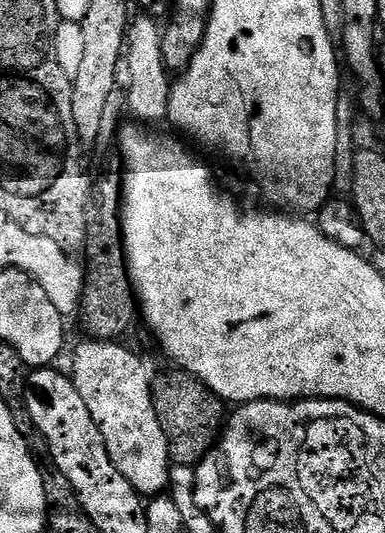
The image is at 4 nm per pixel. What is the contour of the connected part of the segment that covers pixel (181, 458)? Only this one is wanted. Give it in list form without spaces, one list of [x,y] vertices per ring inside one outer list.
[[[170,370],[156,375],[151,382],[153,410],[157,410],[157,418],[161,422],[161,430],[165,430],[167,449],[171,452],[175,464],[198,465],[199,461],[215,447],[224,427],[225,401],[205,382],[201,382],[193,374],[182,370]]]

